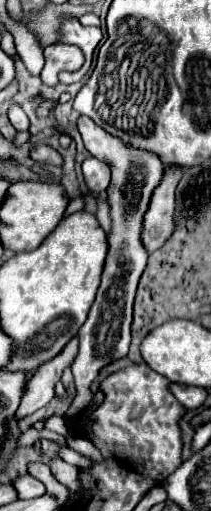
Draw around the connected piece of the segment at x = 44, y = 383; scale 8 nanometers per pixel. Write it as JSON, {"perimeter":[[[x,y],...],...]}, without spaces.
{"perimeter":[[[75,335],[57,357],[53,357],[51,361],[47,361],[45,365],[41,365],[35,371],[35,375],[29,379],[29,385],[23,393],[23,399],[21,399],[21,405],[17,411],[17,419],[23,419],[23,417],[35,413],[37,409],[45,407],[55,397],[53,387],[61,379],[63,369],[73,363],[77,349],[79,349],[79,337]]]}

